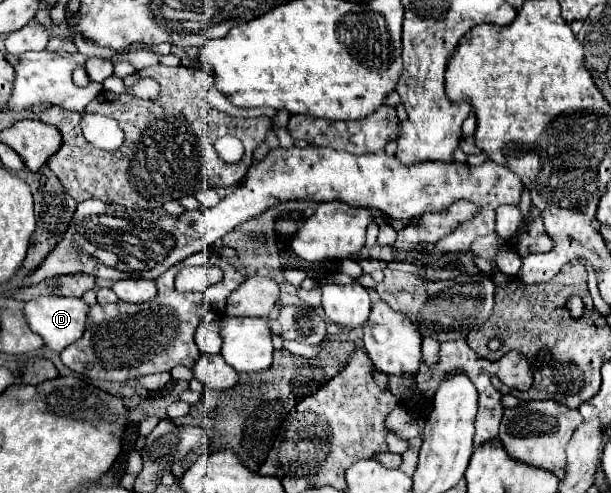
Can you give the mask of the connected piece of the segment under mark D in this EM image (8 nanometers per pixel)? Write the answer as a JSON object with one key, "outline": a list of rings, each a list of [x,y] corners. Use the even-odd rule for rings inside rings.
{"outline":[[[37,296],[29,302],[23,302],[23,314],[29,324],[29,328],[39,334],[45,342],[45,346],[53,352],[61,352],[69,344],[73,344],[85,328],[89,306],[81,298],[61,298],[61,296]]]}

